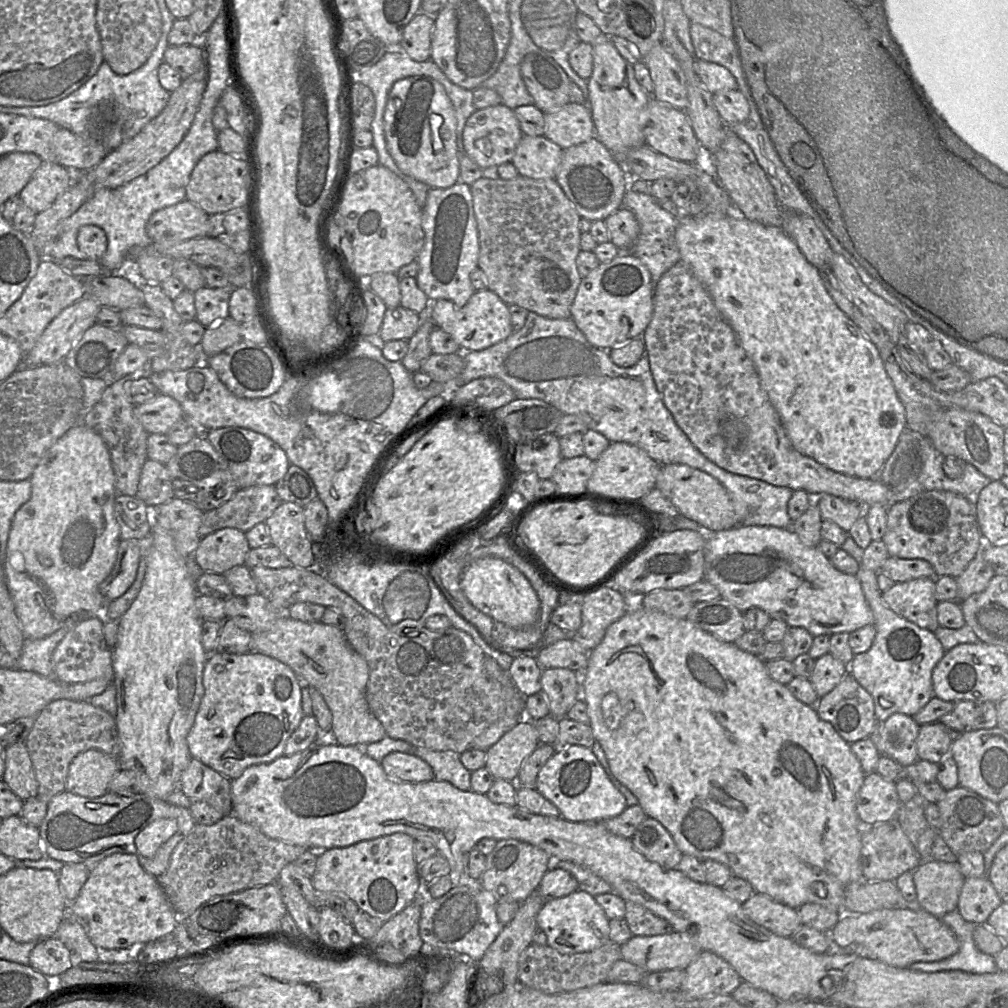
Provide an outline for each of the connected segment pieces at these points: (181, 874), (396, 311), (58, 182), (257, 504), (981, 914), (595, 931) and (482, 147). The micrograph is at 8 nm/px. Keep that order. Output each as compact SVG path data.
M231 814L212 825L196 824L175 847L167 871L157 878L178 915L189 916L217 895L277 882L281 870L306 850L269 838Z
M401 305L396 308L387 308L379 334L384 342L399 339L408 341L417 331L422 317Z
M42 162L19 193L21 203L36 214L50 207L75 182L75 173L52 162Z
M257 485L239 489L226 503L211 511L205 512L199 528L201 538L222 528L236 528L247 532L258 523L263 523L282 503L274 485Z
M965 878L957 911L968 922L986 925L991 913L1002 903L988 878Z
M581 890L545 901L537 914L537 926L546 934L547 945L562 954L590 952L610 941L608 917L594 897Z
M504 104L475 110L463 129L463 147L469 158L482 169L512 162L515 150L523 137L514 110Z

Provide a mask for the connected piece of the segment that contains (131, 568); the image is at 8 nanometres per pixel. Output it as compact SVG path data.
M121 540L110 575L99 585L99 591L109 602L121 597L133 584L140 561L142 542Z

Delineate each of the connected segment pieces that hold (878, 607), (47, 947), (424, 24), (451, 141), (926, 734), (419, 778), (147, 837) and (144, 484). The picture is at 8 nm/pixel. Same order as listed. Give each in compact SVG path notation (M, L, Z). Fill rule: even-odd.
M861 566L856 575L873 613L876 635L868 651L854 655L849 673L872 696L877 722L883 723L894 713L914 716L934 697L932 672L945 650L933 632L895 614L885 604L876 575Z
M50 937L33 948L29 965L45 976L59 976L72 967L72 955L59 939Z
M419 11L404 27L400 45L415 61L424 62L431 59L434 20L434 16Z
M411 76L392 85L384 110L387 149L399 169L431 188L448 188L459 182L456 116L443 85L429 76Z
M938 722L920 725L916 748L918 759L939 763L950 755L953 739Z
M391 752L380 762L385 773L402 782L427 782L434 779L431 766L412 752Z
M159 818L142 829L135 838L137 850L145 857L153 857L159 847L178 831L173 818Z
M150 459L144 463L136 497L149 508L174 498L171 476L165 464Z

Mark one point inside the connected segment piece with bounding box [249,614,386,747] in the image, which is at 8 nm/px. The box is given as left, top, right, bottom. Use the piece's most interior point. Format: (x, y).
(319, 654)

